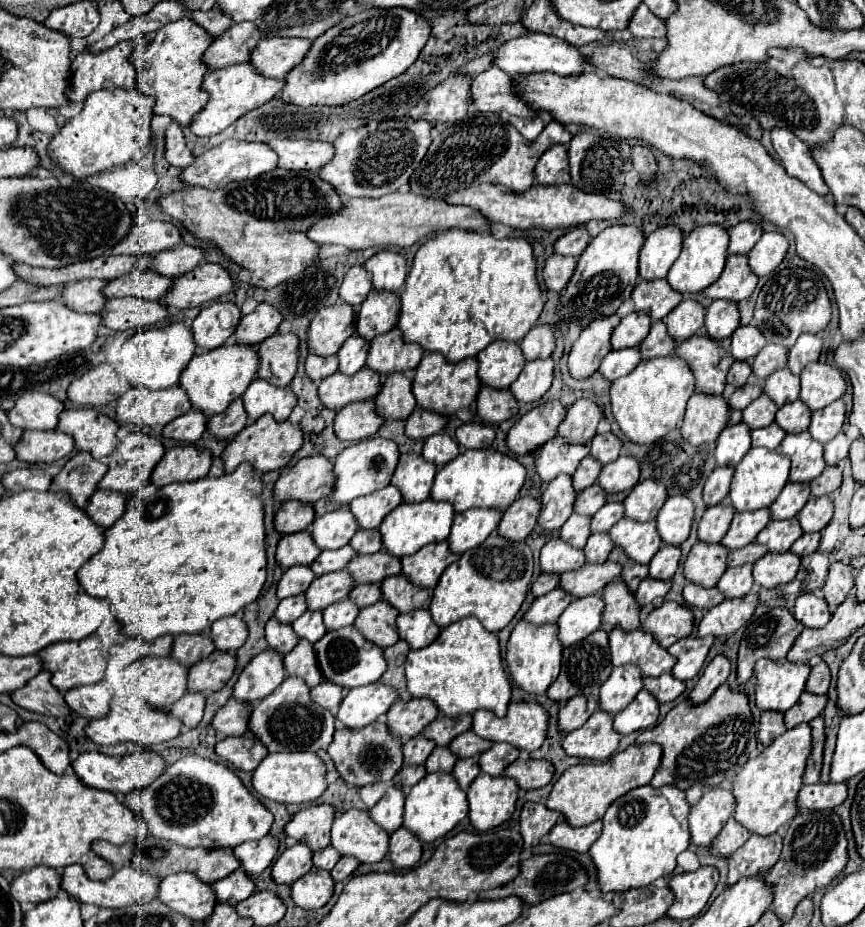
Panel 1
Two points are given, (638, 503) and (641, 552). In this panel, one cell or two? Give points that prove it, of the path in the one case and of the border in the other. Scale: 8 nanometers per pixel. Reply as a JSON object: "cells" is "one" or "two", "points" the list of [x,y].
{"cells":"two","points":[[624,518],[629,518],[630,520],[642,522],[649,521],[649,519],[656,520]]}

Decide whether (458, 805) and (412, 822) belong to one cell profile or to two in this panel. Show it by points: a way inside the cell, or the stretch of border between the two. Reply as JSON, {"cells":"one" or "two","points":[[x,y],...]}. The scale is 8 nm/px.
{"cells":"one","points":[[442,808]]}

